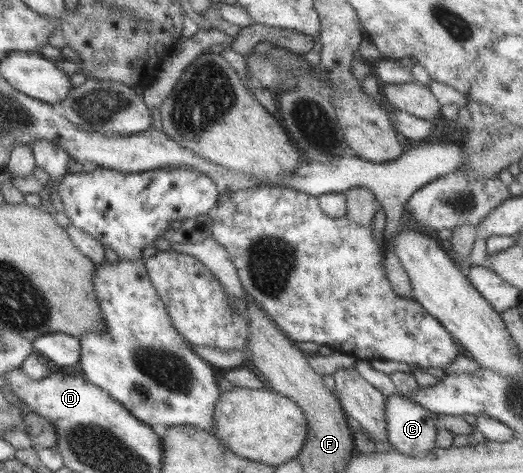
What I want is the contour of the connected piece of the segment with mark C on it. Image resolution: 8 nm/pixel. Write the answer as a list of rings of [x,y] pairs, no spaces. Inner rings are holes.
[[[399,394],[385,403],[388,441],[396,451],[411,457],[423,457],[435,449],[437,421],[433,412]]]

